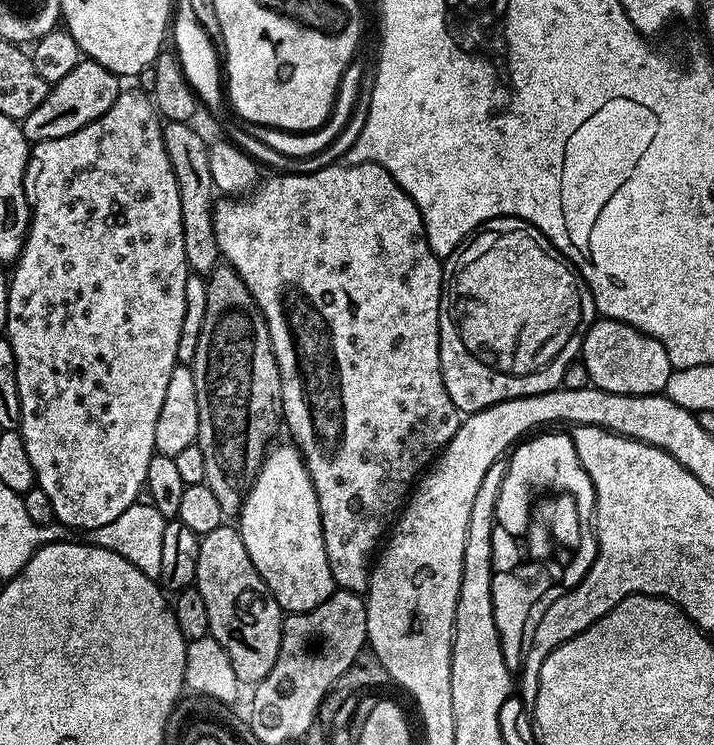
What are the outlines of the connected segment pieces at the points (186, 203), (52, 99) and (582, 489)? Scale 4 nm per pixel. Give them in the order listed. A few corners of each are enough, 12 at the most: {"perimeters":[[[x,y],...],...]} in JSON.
{"perimeters":[[[165,123],[182,202],[184,253],[204,278],[220,247],[209,141],[191,123]],[[80,59],[22,121],[32,144],[102,118],[121,77]],[[562,436],[509,455],[495,523],[517,538],[535,488],[573,491],[581,520],[593,503],[574,445]]]}

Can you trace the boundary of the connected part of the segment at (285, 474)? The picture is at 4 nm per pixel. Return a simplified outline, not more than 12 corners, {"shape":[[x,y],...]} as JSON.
{"shape":[[275,445],[240,508],[246,554],[291,614],[333,594],[318,494]]}

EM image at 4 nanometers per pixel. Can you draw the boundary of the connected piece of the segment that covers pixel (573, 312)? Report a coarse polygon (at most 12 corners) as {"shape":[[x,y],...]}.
{"shape":[[538,229],[442,264],[464,414],[552,392],[598,316]]}

